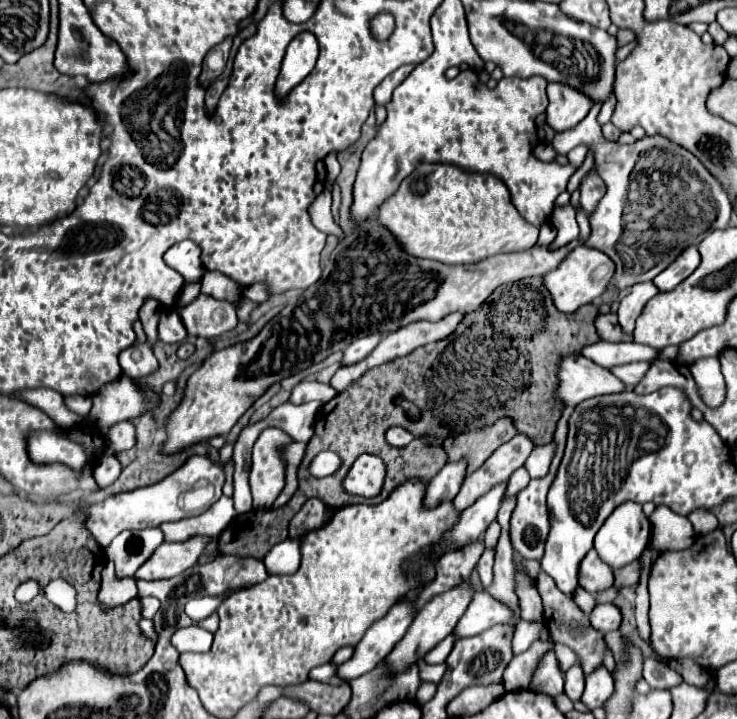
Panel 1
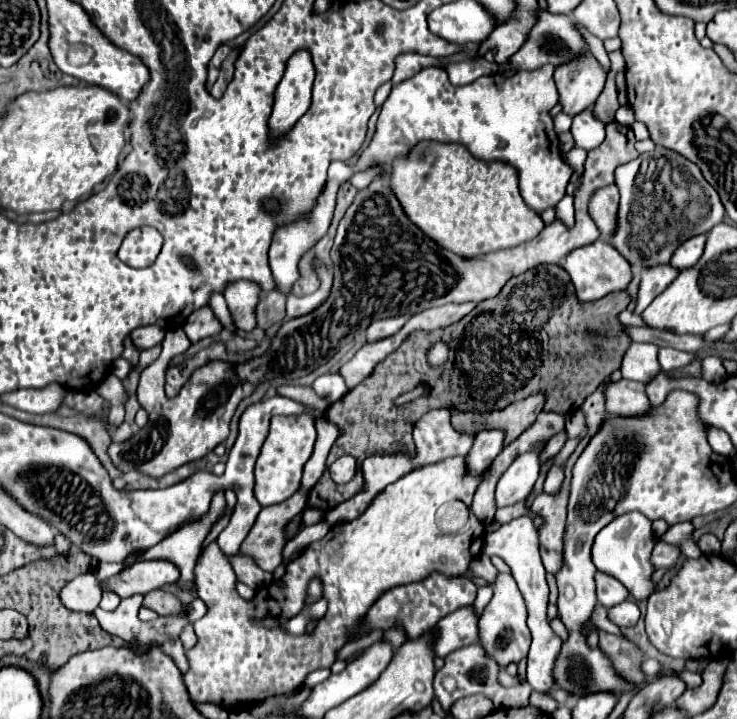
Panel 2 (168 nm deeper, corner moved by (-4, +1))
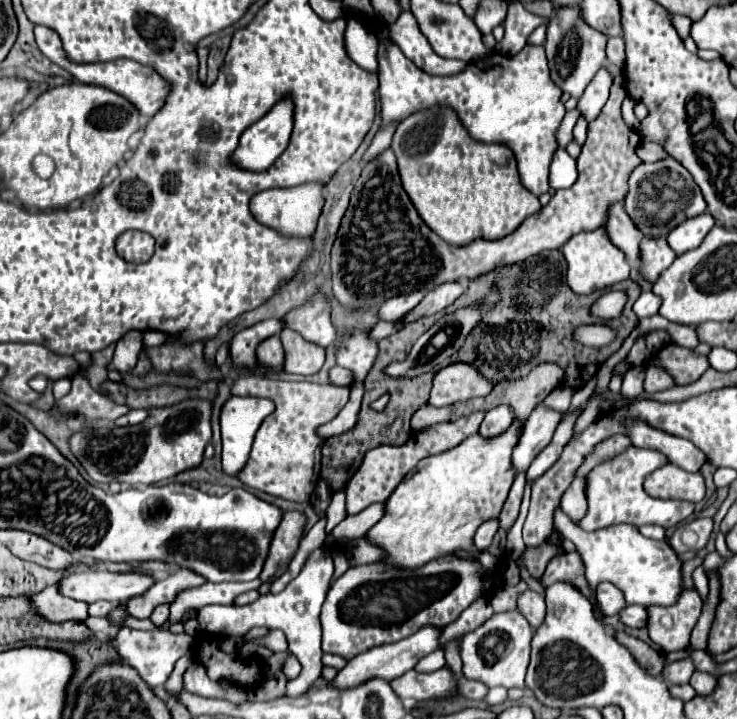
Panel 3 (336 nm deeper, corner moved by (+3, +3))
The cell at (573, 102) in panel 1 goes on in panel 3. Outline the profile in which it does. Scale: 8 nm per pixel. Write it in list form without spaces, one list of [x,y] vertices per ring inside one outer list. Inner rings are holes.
[[[578,4],[560,6],[560,8],[554,8],[554,12],[556,14],[548,22],[548,38],[544,44],[548,64],[550,64],[550,74],[552,74],[552,80],[564,92],[570,92],[574,98],[580,98],[582,90],[590,84],[594,74],[606,62],[608,36],[602,36],[598,30],[594,30],[594,28],[586,26],[586,22],[582,22]]]

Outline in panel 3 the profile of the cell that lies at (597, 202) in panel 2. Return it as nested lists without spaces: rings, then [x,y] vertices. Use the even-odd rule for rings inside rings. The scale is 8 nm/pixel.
[[[618,204],[612,206],[610,208],[610,218],[604,226],[608,230],[610,240],[626,254],[628,262],[632,266],[638,266],[640,264],[640,240],[642,240],[644,234],[630,220],[624,206],[618,206]]]

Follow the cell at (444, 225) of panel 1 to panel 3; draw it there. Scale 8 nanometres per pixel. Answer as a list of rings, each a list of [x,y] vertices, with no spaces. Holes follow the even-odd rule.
[[[430,106],[430,110],[420,110],[402,120],[394,134],[392,150],[398,158],[402,186],[412,198],[418,214],[448,244],[464,246],[478,238],[504,238],[506,234],[512,234],[526,216],[536,214],[542,208],[538,198],[522,186],[514,152],[506,144],[474,140],[450,106]]]

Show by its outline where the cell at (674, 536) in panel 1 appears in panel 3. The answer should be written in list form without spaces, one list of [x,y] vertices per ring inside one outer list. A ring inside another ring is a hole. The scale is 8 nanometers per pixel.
[[[702,565],[697,567],[692,574],[696,590],[700,594],[703,602],[706,601],[709,592],[709,581],[706,572]]]

